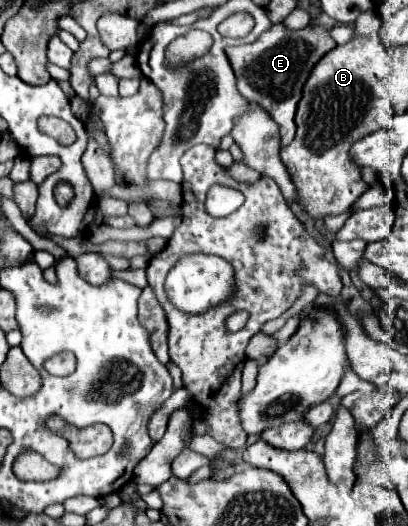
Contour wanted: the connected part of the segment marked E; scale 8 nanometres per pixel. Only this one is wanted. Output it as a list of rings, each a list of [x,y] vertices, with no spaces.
[[[273,24],[255,42],[243,46],[229,46],[225,54],[237,78],[237,90],[251,102],[257,102],[277,122],[281,134],[281,148],[289,146],[295,136],[295,110],[301,98],[301,88],[311,74],[311,68],[337,44],[329,32],[319,26],[301,30],[287,30],[283,24]]]

